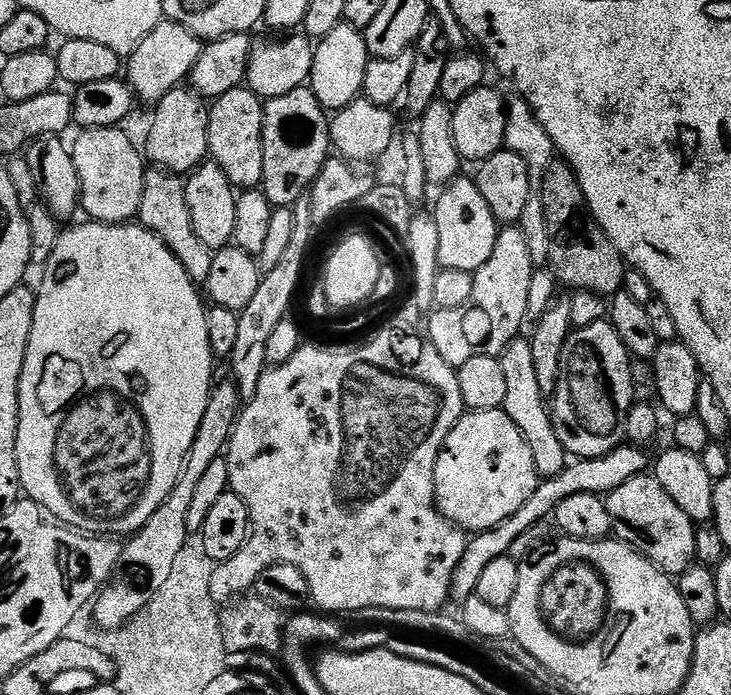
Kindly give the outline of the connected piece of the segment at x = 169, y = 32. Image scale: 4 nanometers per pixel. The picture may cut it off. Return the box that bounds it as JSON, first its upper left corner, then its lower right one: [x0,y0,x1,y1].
[127,18,202,106]

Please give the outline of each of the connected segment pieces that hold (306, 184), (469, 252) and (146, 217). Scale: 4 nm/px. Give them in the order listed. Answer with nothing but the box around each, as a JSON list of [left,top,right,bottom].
[[262,87,333,208],[434,178,498,273],[138,166,214,282]]

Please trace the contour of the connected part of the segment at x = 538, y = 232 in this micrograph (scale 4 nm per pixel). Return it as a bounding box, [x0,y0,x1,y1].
[504,94,554,266]

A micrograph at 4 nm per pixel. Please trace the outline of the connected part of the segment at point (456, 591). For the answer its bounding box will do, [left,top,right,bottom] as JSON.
[451,444,652,602]

